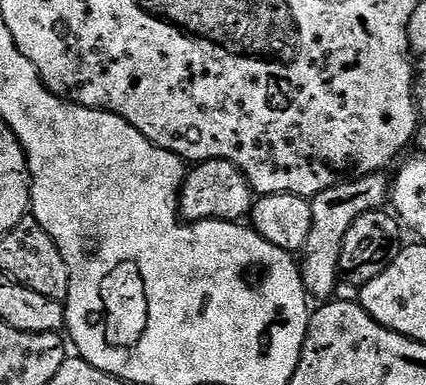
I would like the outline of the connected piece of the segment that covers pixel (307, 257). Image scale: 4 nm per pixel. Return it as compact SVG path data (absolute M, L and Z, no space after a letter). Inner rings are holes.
M380 171L371 172L368 176L349 178L312 197L311 234L307 234L307 242L300 253L299 267L305 280L306 293L314 301L328 301L336 293L341 275L339 254L343 250L343 238L347 230L351 230L351 222L355 222L359 214L376 212L386 207L391 196L391 180L385 175L384 171Z

